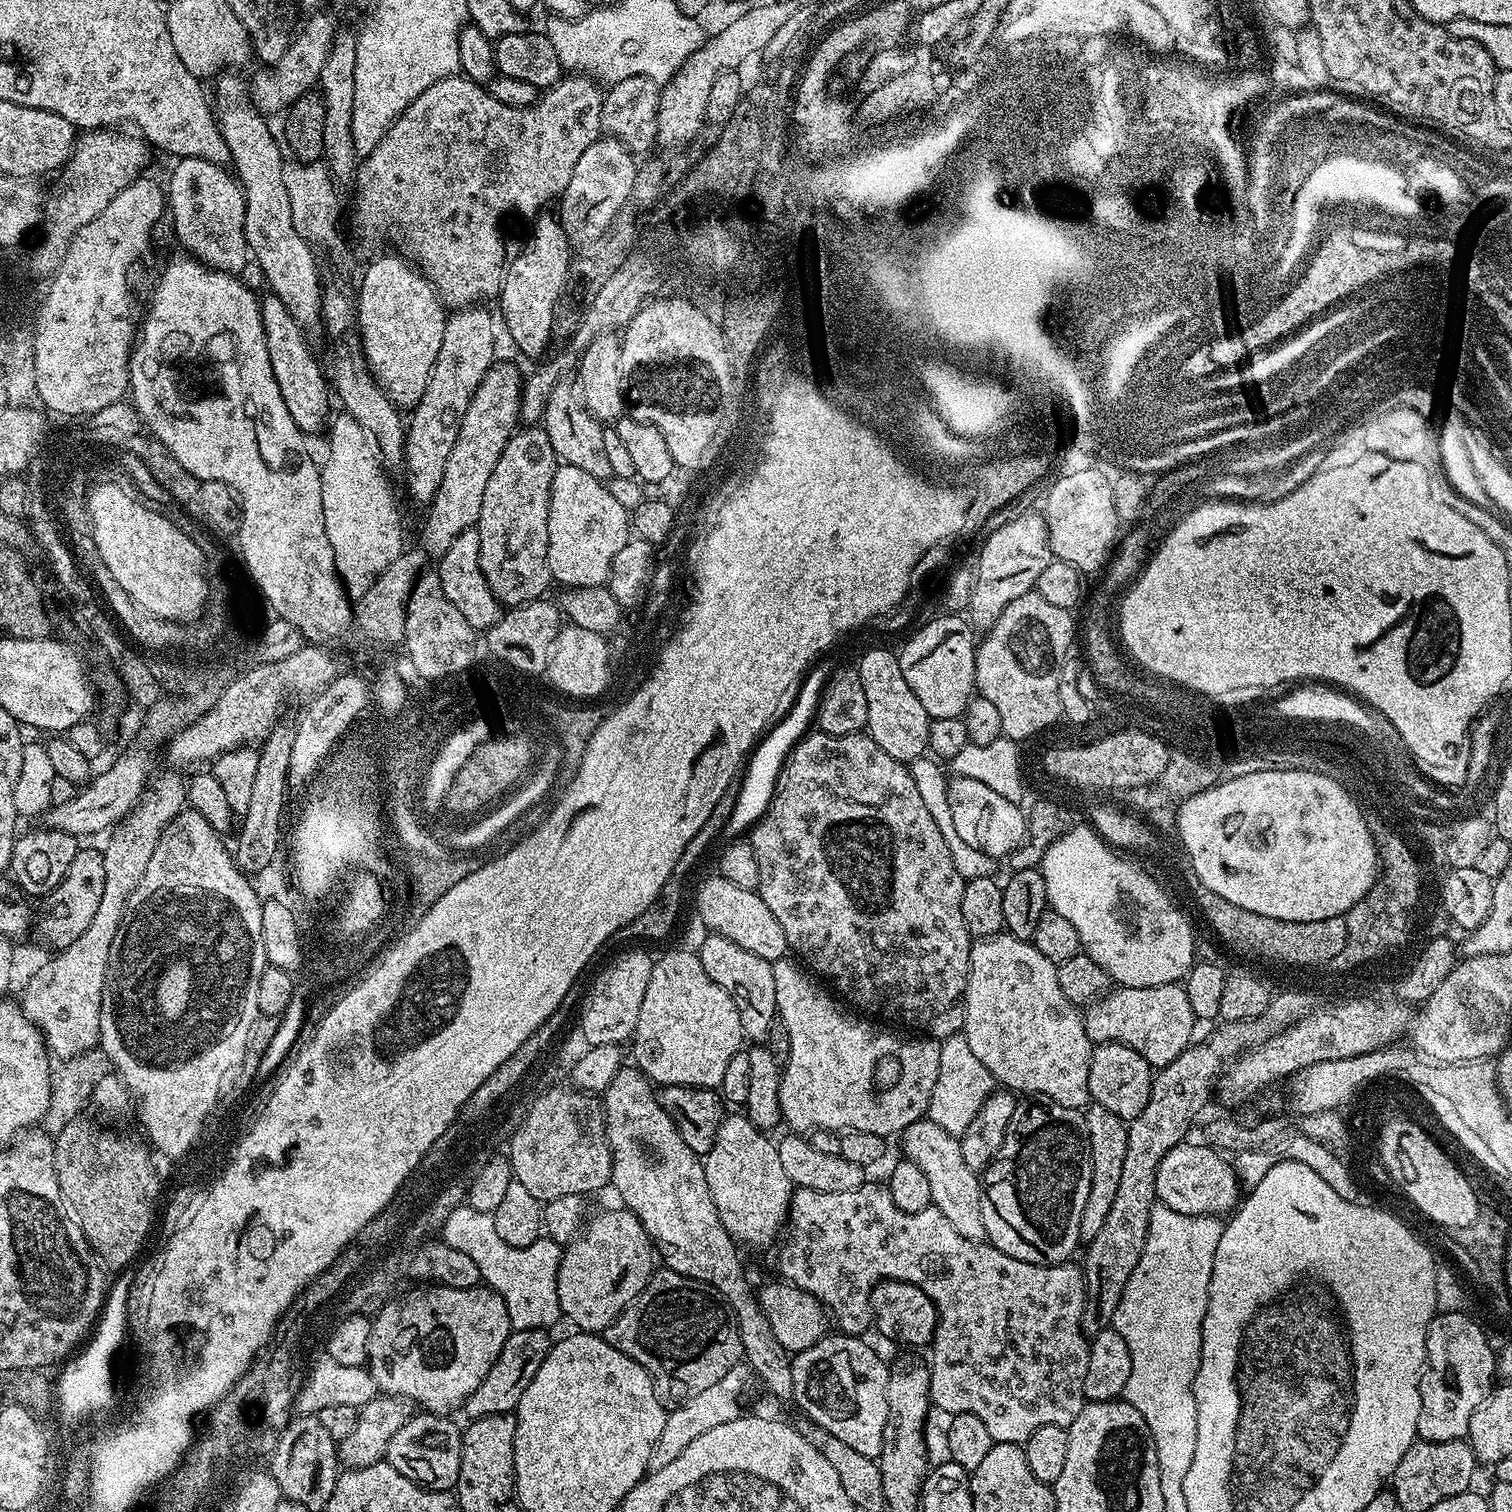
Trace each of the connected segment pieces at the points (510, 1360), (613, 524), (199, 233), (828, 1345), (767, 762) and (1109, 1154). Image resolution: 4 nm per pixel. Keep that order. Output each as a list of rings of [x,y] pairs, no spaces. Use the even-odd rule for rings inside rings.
[[[543,1328],[509,1332],[502,1346],[502,1354],[498,1354],[494,1366],[490,1366],[490,1374],[486,1374],[486,1378],[482,1378],[482,1384],[474,1390],[474,1394],[466,1398],[462,1412],[463,1415],[468,1415],[469,1421],[486,1418],[490,1414],[515,1413],[526,1386],[530,1386],[534,1374],[538,1374],[538,1366],[546,1362],[546,1354],[553,1346],[553,1337],[548,1335]]]
[[[561,463],[552,476],[550,490],[550,510],[548,511],[548,568],[552,571],[553,581],[568,588],[599,588],[607,585],[610,566],[614,554],[626,546],[630,539],[630,512],[623,508],[614,494],[610,494],[605,481],[578,470],[578,466]]]
[[[185,156],[177,159],[173,164],[176,165],[172,168],[172,177],[169,178],[168,184],[166,183],[166,208],[170,213],[170,220],[172,216],[172,228],[176,231],[176,240],[184,247],[181,249],[183,249],[187,255],[199,260],[201,264],[206,265],[207,268],[215,268],[218,272],[238,274],[250,259],[246,234],[244,233],[244,190],[240,187],[240,181],[225,165],[206,162],[202,158],[190,158],[189,156]]]
[[[847,1334],[825,1335],[814,1346],[795,1353],[792,1356],[792,1377],[794,1390],[792,1400],[801,1408],[803,1415],[813,1424],[822,1426],[822,1430],[830,1430],[838,1442],[846,1442],[858,1450],[858,1454],[879,1457],[884,1441],[884,1431],[888,1421],[888,1403],[886,1402],[886,1382],[888,1381],[887,1363],[880,1361],[880,1356],[868,1344],[863,1344],[860,1336]]]
[[[817,663],[809,669],[789,713],[765,734],[748,758],[740,780],[740,790],[734,810],[724,827],[723,833],[727,837],[736,838],[743,835],[764,816],[765,810],[768,809],[769,803],[772,801],[774,786],[777,784],[778,774],[781,772],[786,757],[789,756],[790,750],[797,741],[803,739],[811,729],[815,721],[817,706],[820,704],[820,696],[824,692],[828,677],[832,672],[831,666],[819,664]]]
[[[1092,1102],[1084,1112],[1084,1121],[1088,1131],[1088,1153],[1092,1169],[1090,1170],[1090,1195],[1086,1197],[1086,1210],[1080,1227],[1081,1241],[1093,1240],[1102,1230],[1106,1218],[1110,1214],[1110,1206],[1114,1203],[1114,1197],[1118,1186],[1122,1183],[1122,1161],[1126,1158],[1126,1138],[1128,1137],[1128,1124],[1118,1118],[1106,1106]]]

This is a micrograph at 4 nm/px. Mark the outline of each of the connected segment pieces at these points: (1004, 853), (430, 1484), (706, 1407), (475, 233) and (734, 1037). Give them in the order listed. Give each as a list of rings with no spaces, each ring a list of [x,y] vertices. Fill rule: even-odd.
[[[953,775],[948,782],[948,797],[954,827],[969,846],[974,846],[974,850],[982,850],[982,854],[993,858],[1007,858],[1025,843],[1028,834],[1025,809],[1010,802],[1010,798],[1002,798],[1002,794],[990,790],[990,786],[974,782],[972,778]]]
[[[417,1414],[402,1426],[390,1438],[388,1464],[398,1470],[410,1482],[414,1482],[419,1488],[429,1488],[435,1492],[446,1492],[455,1489],[458,1482],[458,1470],[460,1469],[460,1455],[462,1454],[461,1425],[456,1425],[448,1416],[435,1414]]]
[[[737,1366],[730,1370],[730,1374],[718,1378],[714,1386],[702,1390],[702,1394],[694,1394],[694,1398],[690,1398],[685,1404],[675,1405],[668,1412],[666,1426],[662,1426],[662,1434],[658,1442],[654,1442],[654,1450],[650,1450],[648,1472],[662,1470],[662,1466],[674,1462],[674,1458],[678,1458],[678,1454],[682,1454],[682,1450],[686,1450],[686,1446],[690,1446],[694,1438],[706,1434],[706,1430],[714,1430],[714,1426],[722,1426],[722,1422],[738,1419],[742,1415],[740,1399],[744,1396],[744,1383],[747,1382],[748,1376],[750,1378],[747,1367]]]
[[[463,74],[442,78],[434,82],[434,86],[422,90],[422,94],[418,94],[418,98],[414,98],[414,102],[410,102],[410,106],[406,106],[406,110],[400,113],[400,117],[389,126],[384,137],[378,142],[378,146],[374,146],[372,153],[359,161],[354,173],[356,193],[352,196],[352,228],[364,240],[389,240],[390,243],[397,244],[401,248],[397,249],[405,257],[411,258],[416,267],[423,272],[424,277],[432,283],[445,309],[471,308],[481,302],[488,302],[484,300],[490,299],[491,296],[492,299],[499,297],[504,285],[506,265],[510,259],[510,251],[508,252],[507,246],[504,245],[504,216],[517,212],[520,216],[535,217],[543,209],[540,208],[543,204],[550,203],[552,199],[553,203],[563,196],[566,186],[570,186],[570,174],[574,174],[574,166],[578,163],[578,158],[582,158],[582,153],[595,140],[601,139],[600,123],[603,105],[604,92],[601,85],[592,77],[583,74],[565,75],[554,87],[547,89],[542,99],[530,108],[515,108],[498,102],[498,98],[488,93],[485,85],[469,80]]]
[[[695,951],[668,952],[665,956],[656,956],[650,986],[646,986],[646,998],[642,998],[642,1010],[638,1010],[638,1026],[632,1032],[630,1047],[635,1067],[639,1068],[653,1085],[685,1084],[691,1088],[719,1089],[726,1066],[734,1054],[742,1051],[746,1037],[742,1022],[738,1018],[738,1006],[702,970],[702,962]]]

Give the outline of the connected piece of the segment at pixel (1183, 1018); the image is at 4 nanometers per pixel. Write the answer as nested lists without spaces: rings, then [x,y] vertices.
[[[1183,983],[1141,988],[1113,987],[1103,996],[1092,1001],[1083,1009],[1084,1033],[1093,1045],[1118,1042],[1138,1050],[1142,1058],[1159,1070],[1170,1066],[1178,1054],[1182,1054],[1193,1043],[1198,1021],[1194,1010],[1190,1010],[1190,998],[1186,998]]]

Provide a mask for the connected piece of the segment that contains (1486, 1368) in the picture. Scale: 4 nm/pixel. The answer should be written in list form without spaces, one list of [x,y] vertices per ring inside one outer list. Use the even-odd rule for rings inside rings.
[[[1463,1311],[1440,1312],[1433,1315],[1428,1323],[1426,1346],[1424,1355],[1426,1367],[1420,1377],[1420,1413],[1416,1435],[1421,1440],[1430,1442],[1450,1442],[1463,1440],[1468,1435],[1470,1418],[1474,1418],[1474,1410],[1484,1401],[1485,1396],[1492,1391],[1496,1375],[1497,1353],[1492,1352],[1492,1344],[1488,1336],[1468,1316],[1463,1316]]]

